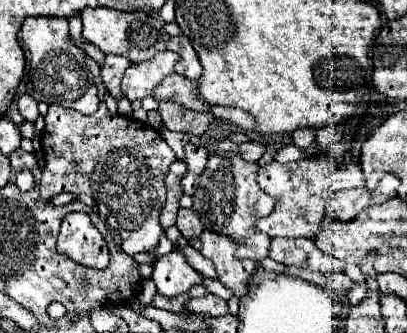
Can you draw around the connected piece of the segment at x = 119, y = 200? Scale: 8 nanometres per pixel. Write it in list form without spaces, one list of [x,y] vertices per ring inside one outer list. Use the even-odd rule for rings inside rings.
[[[104,92],[100,94],[100,108],[92,116],[58,104],[48,106],[46,126],[42,130],[46,166],[39,183],[40,194],[45,201],[62,192],[92,196],[100,214],[118,230],[122,250],[126,254],[148,252],[158,246],[164,234],[158,220],[166,200],[164,176],[176,156],[152,126],[110,114],[102,96]],[[74,162],[78,162],[76,168]]]

